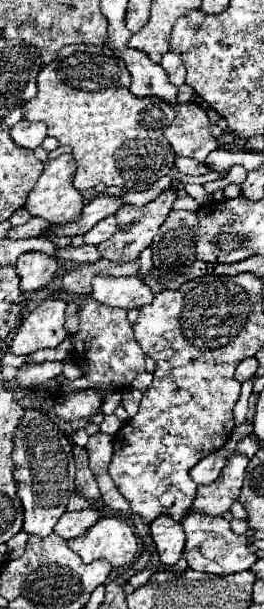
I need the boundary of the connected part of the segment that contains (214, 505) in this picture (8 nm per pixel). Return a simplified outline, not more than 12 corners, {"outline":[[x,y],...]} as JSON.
{"outline":[[234,452],[222,474],[196,488],[188,514],[222,516],[240,496],[248,458]]}

